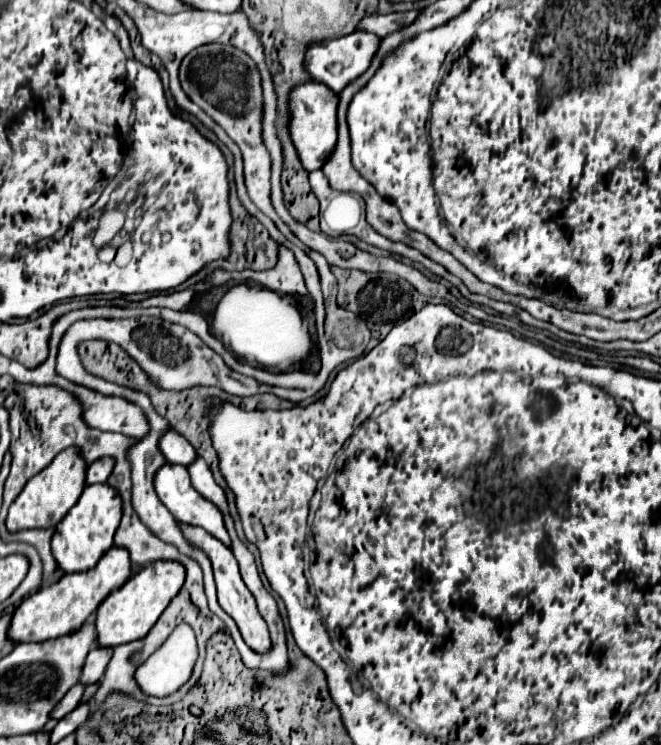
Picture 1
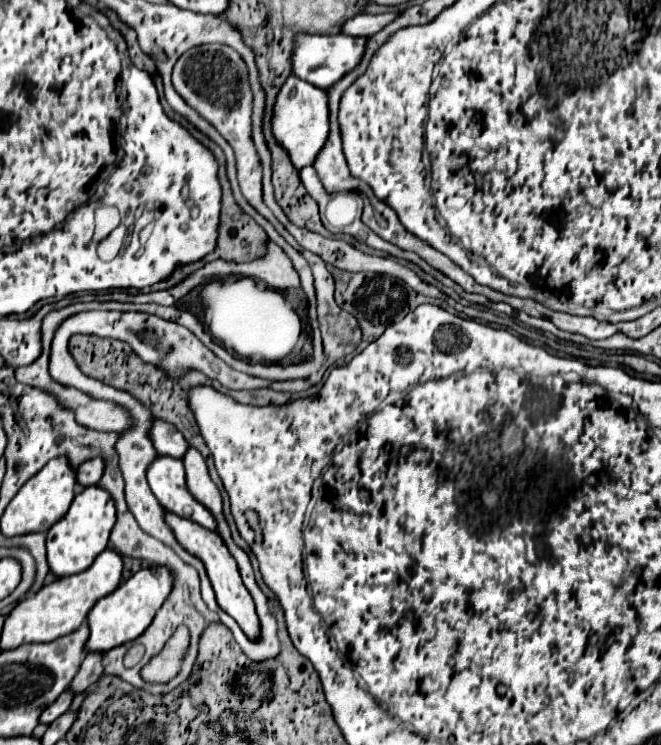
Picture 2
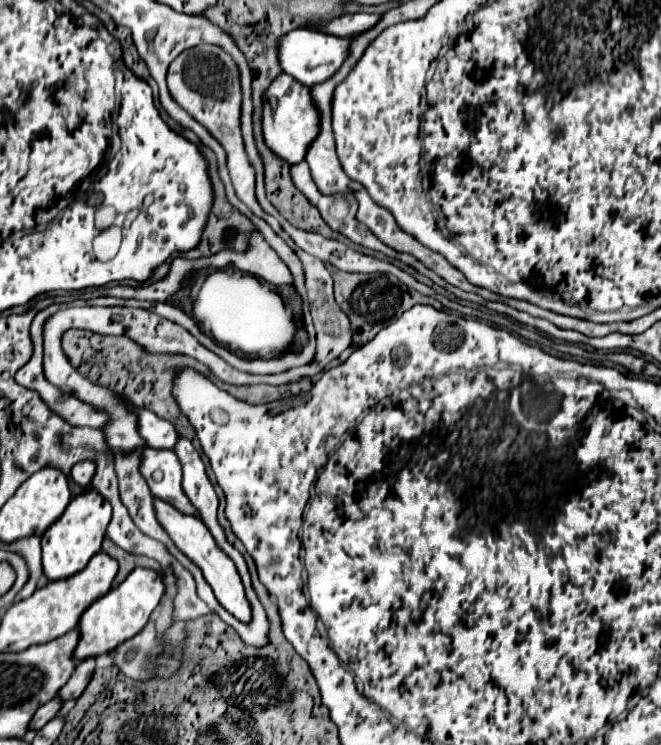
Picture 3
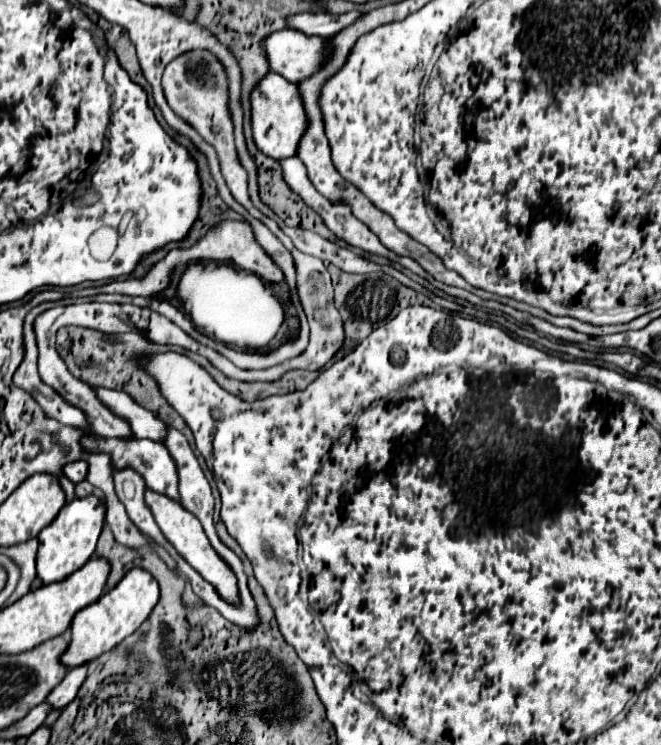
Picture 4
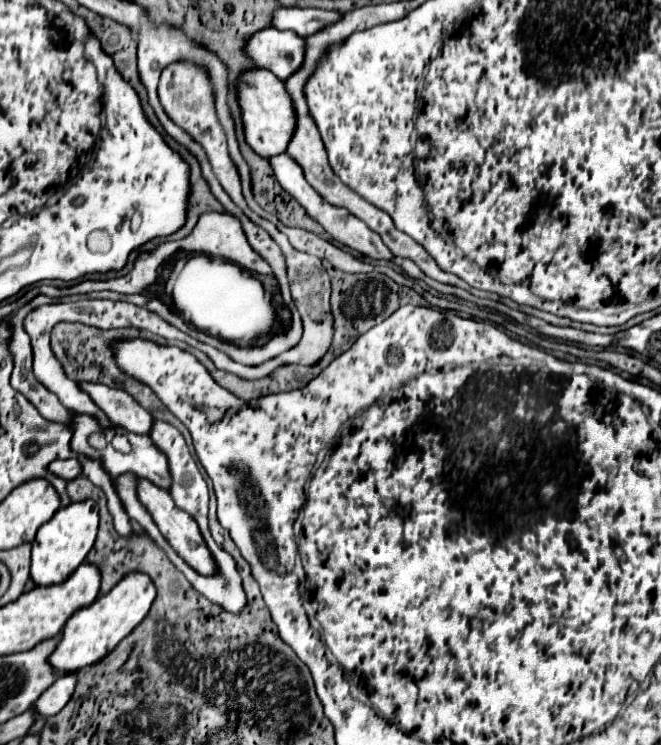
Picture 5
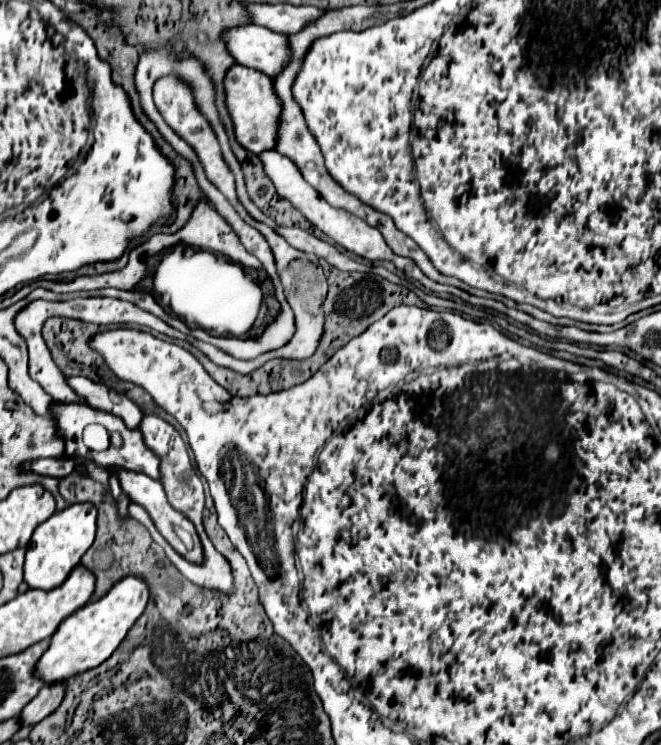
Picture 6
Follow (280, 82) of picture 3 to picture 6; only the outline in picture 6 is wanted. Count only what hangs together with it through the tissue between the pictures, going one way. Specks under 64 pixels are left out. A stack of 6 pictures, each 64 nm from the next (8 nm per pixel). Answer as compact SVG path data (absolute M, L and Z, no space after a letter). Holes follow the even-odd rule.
M240 64L232 66L226 76L226 104L232 114L238 142L254 152L266 152L276 148L276 124L280 124L280 100L274 94L274 80L264 72L252 72L252 68L244 68Z

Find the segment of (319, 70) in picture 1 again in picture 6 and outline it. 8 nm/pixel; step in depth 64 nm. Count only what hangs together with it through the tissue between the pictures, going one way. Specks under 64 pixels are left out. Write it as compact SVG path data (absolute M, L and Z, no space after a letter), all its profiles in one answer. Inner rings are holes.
M238 26L228 28L224 34L228 52L238 64L266 72L268 76L282 74L290 62L288 44L284 44L284 34L272 32L264 26Z

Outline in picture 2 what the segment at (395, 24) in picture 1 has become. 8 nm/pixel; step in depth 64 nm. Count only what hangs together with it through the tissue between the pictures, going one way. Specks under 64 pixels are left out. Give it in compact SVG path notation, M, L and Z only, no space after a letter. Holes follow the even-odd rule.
M394 12L390 14L360 14L352 20L348 20L348 28L344 28L344 34L352 36L372 36L374 32L380 32L386 24L390 24L390 18L396 16Z

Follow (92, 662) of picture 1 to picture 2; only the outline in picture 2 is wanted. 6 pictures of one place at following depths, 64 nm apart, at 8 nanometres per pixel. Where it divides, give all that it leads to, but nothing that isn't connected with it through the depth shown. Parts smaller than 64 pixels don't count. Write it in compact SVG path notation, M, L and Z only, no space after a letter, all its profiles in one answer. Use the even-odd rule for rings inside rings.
M88 652L84 656L82 668L76 674L76 678L72 680L72 690L76 690L76 694L84 692L86 688L90 688L92 684L96 684L100 680L100 676L104 674L104 666L102 666L102 654L98 652Z

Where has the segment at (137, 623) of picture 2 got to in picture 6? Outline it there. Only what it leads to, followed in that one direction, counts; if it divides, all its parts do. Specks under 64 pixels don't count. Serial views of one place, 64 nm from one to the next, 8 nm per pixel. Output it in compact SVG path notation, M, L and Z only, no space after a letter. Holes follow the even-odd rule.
M126 576L120 582L116 582L106 596L88 602L84 608L76 610L60 624L60 630L56 630L48 650L42 654L36 666L36 676L40 676L46 682L64 682L80 672L102 664L118 648L118 644L124 640L124 636L136 624L136 620L144 614L148 600L150 586L144 578Z

